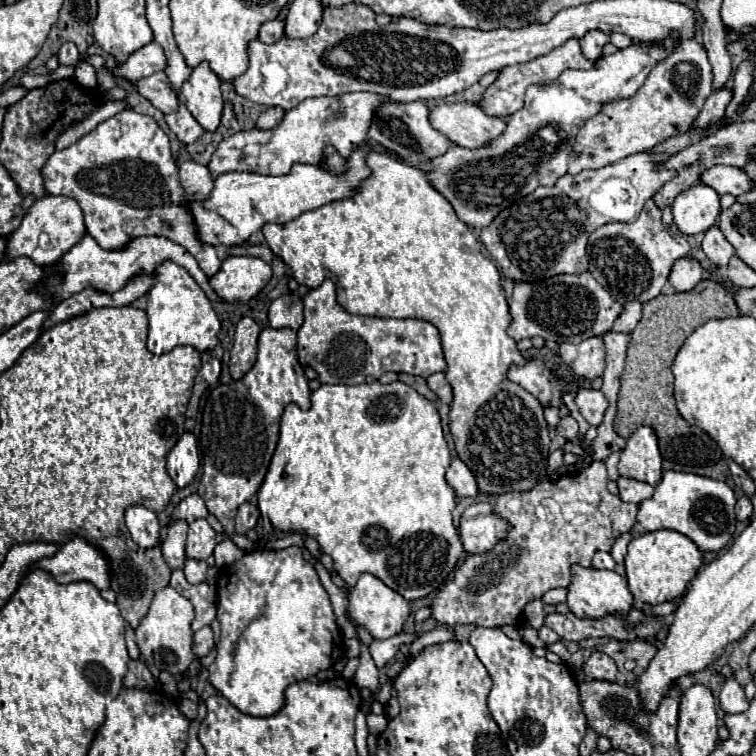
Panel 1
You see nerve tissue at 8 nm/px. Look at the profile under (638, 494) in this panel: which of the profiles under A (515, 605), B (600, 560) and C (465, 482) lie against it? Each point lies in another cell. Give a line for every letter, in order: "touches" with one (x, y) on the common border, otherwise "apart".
A: touches (625, 501)
B: apart
C: apart

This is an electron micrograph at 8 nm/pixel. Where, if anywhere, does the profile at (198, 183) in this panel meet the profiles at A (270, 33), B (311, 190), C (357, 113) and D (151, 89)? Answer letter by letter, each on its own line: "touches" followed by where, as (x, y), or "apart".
A: apart
B: touches (206, 196)
C: touches (210, 171)
D: apart

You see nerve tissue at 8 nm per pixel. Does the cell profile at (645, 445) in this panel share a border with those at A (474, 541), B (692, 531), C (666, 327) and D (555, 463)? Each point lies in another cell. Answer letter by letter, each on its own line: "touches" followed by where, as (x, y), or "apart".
A: apart
B: touches (661, 478)
C: touches (655, 434)
D: apart

